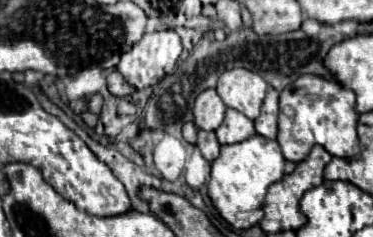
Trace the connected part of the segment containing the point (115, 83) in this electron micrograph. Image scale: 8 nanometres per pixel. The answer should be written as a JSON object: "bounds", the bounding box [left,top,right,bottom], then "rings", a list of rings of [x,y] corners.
{"bounds":[107,71,135,97],"rings":[[[111,71],[109,75],[107,75],[107,87],[109,87],[109,91],[113,93],[113,95],[117,95],[117,97],[125,97],[125,95],[131,95],[135,89],[121,77],[121,73],[117,73],[117,71]]]}

